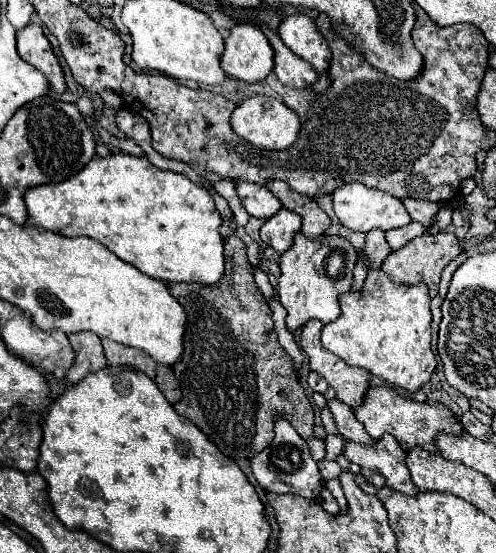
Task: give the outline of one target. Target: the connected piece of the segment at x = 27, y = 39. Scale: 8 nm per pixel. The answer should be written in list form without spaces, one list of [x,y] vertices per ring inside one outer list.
[[[30,23],[26,29],[20,29],[16,33],[18,39],[18,55],[34,65],[38,71],[42,71],[50,83],[50,89],[56,93],[62,93],[66,89],[64,85],[64,75],[62,69],[58,65],[58,59],[48,43],[48,39],[44,37],[40,25]]]

